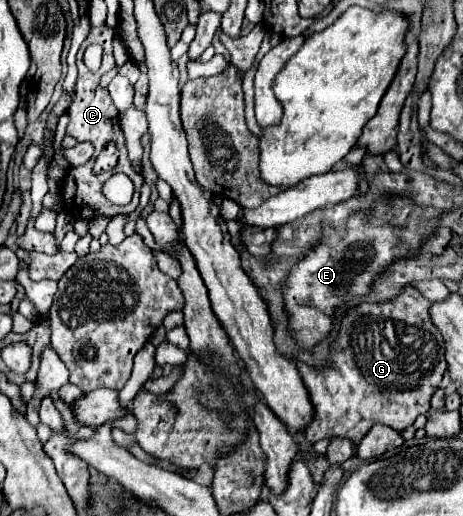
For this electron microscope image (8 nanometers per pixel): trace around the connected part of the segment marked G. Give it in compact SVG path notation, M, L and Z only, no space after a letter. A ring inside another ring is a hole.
M404 287L386 303L362 303L340 319L340 331L328 355L334 367L318 369L296 359L314 407L314 419L304 431L310 445L332 435L348 437L358 445L372 425L382 423L402 431L430 409L430 397L442 381L446 359L444 339L432 325L428 307L430 301L414 287Z

